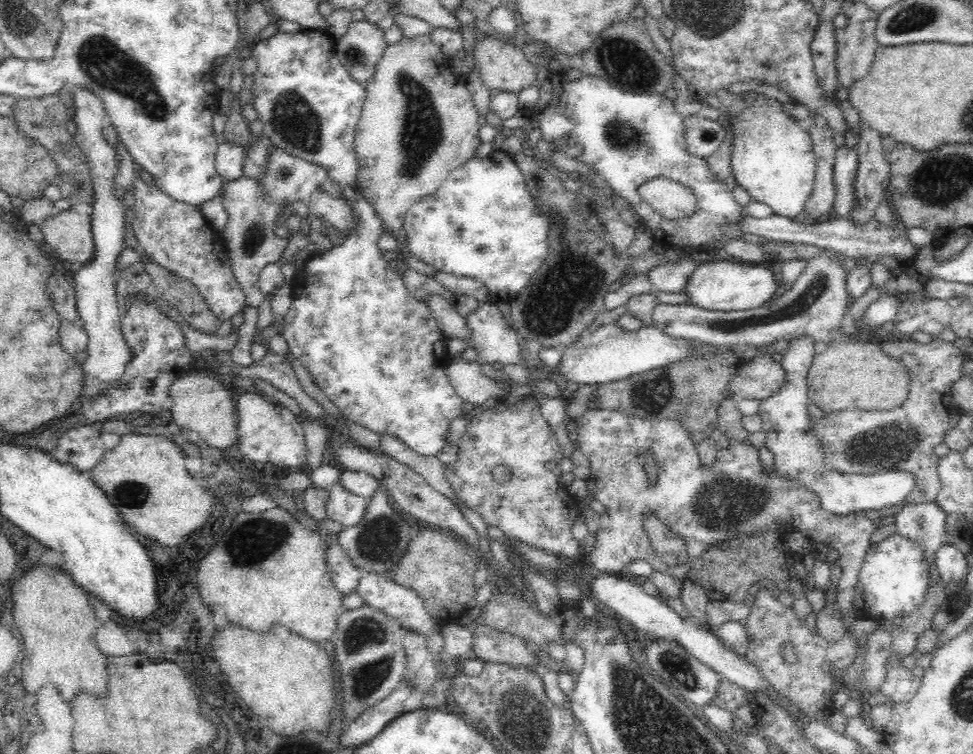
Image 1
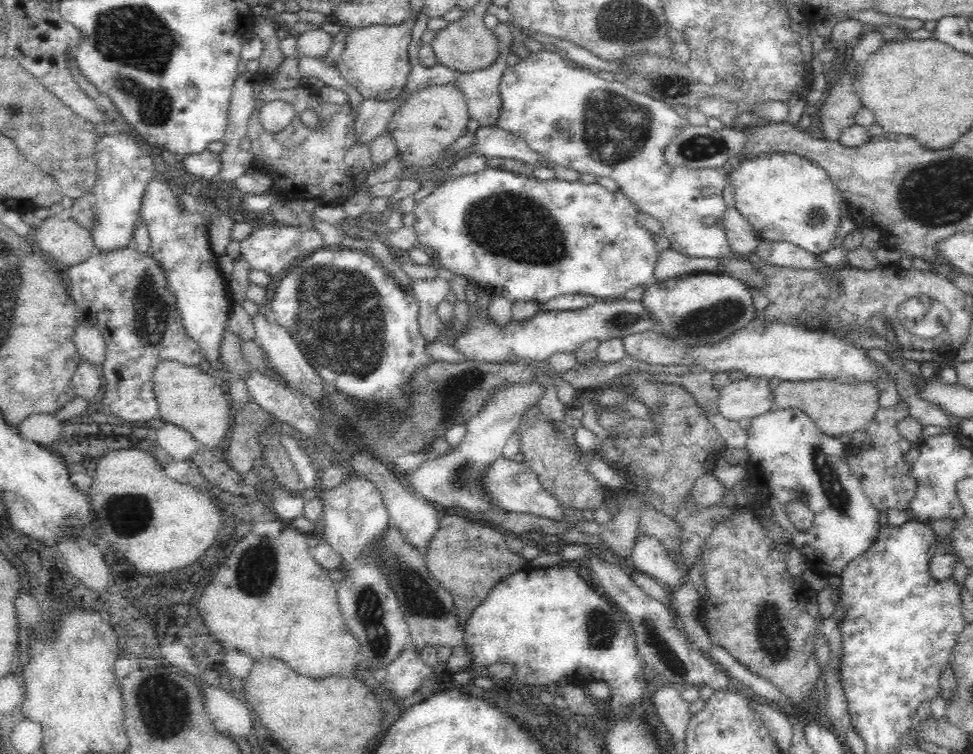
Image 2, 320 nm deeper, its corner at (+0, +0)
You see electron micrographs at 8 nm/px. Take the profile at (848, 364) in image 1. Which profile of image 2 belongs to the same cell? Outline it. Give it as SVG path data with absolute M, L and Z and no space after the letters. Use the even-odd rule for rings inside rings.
M836 380L782 381L773 388L772 411L800 409L822 433L839 437L865 430L874 420L878 408L878 389L870 383L840 383Z

